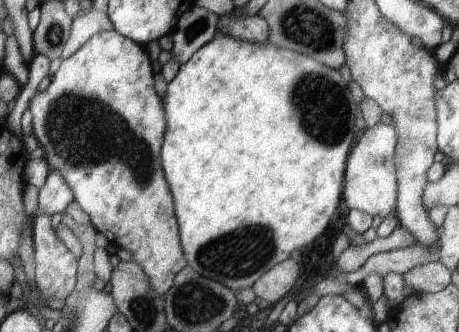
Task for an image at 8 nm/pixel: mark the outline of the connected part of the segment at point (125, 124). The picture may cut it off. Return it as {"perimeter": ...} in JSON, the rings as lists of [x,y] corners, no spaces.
{"perimeter":[[[115,29],[102,31],[63,61],[51,87],[44,93],[38,91],[29,107],[34,114],[34,134],[45,148],[51,171],[63,173],[67,183],[71,183],[80,207],[110,243],[131,251],[133,259],[146,272],[151,291],[159,297],[170,291],[174,279],[188,263],[179,235],[174,196],[163,173],[166,108],[153,89],[149,53]]]}

